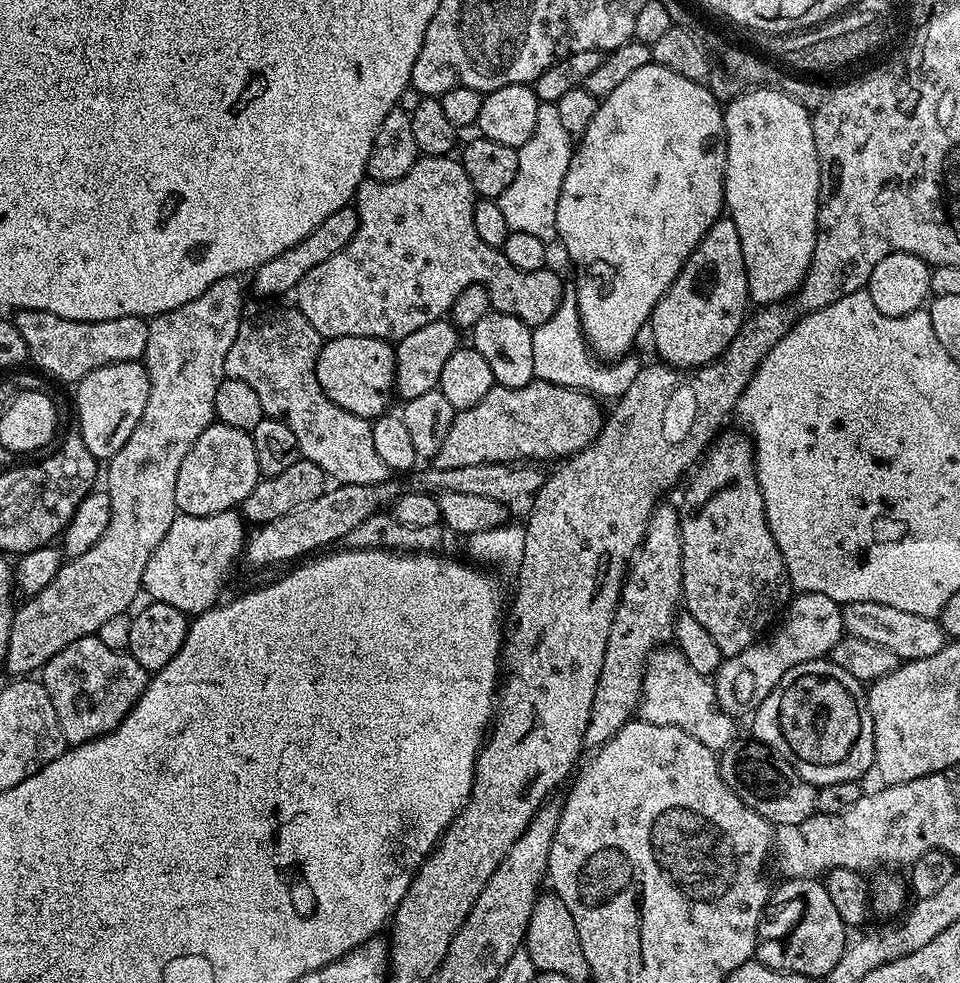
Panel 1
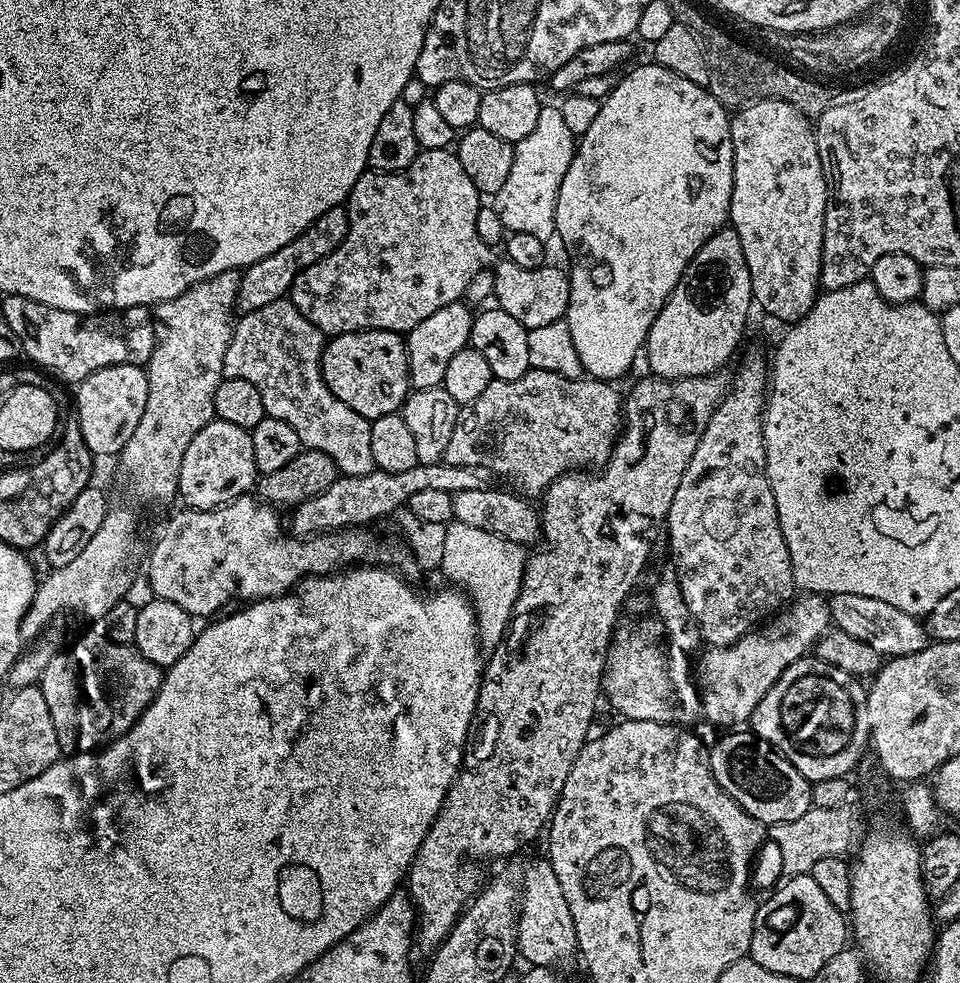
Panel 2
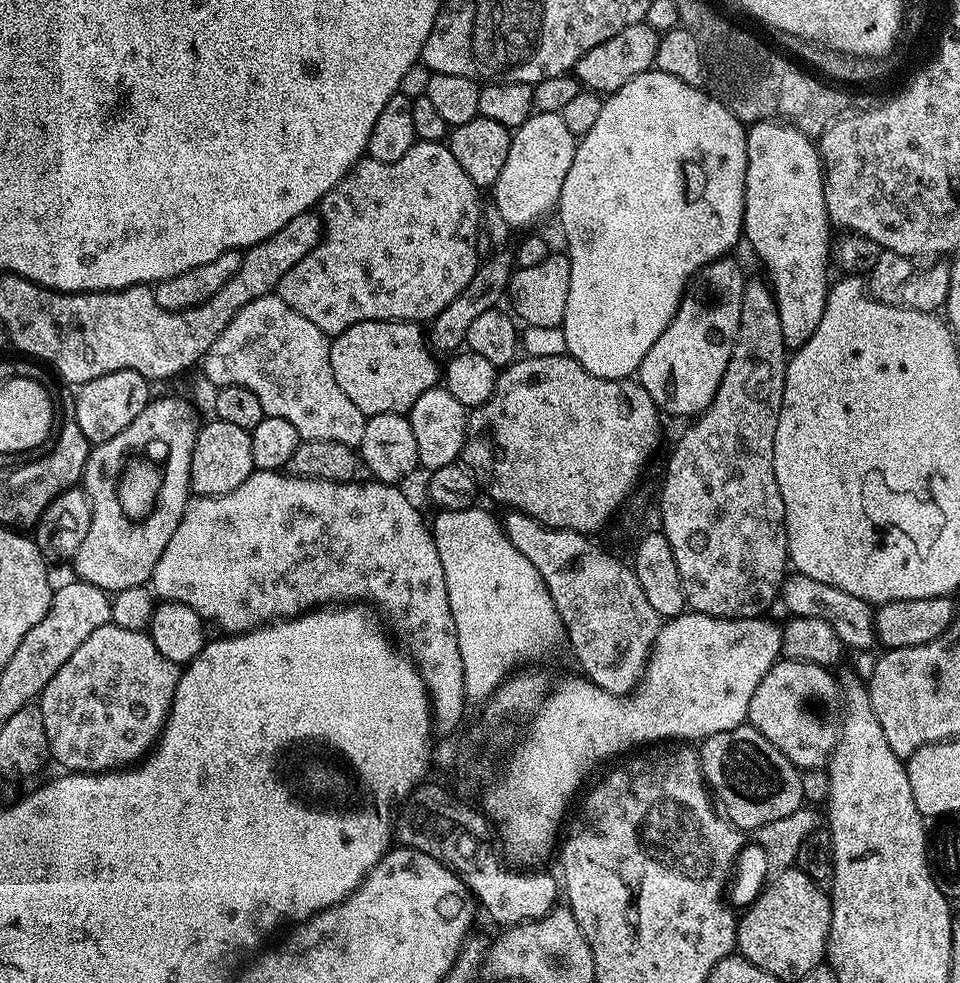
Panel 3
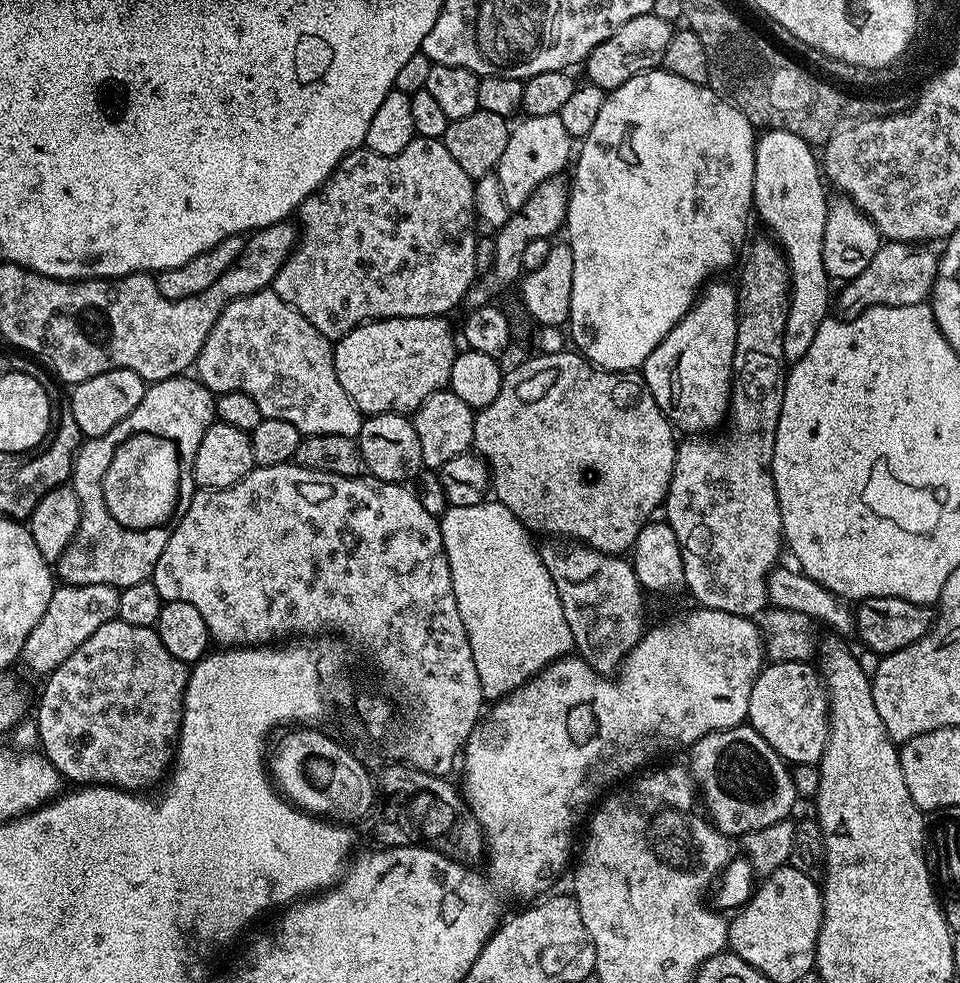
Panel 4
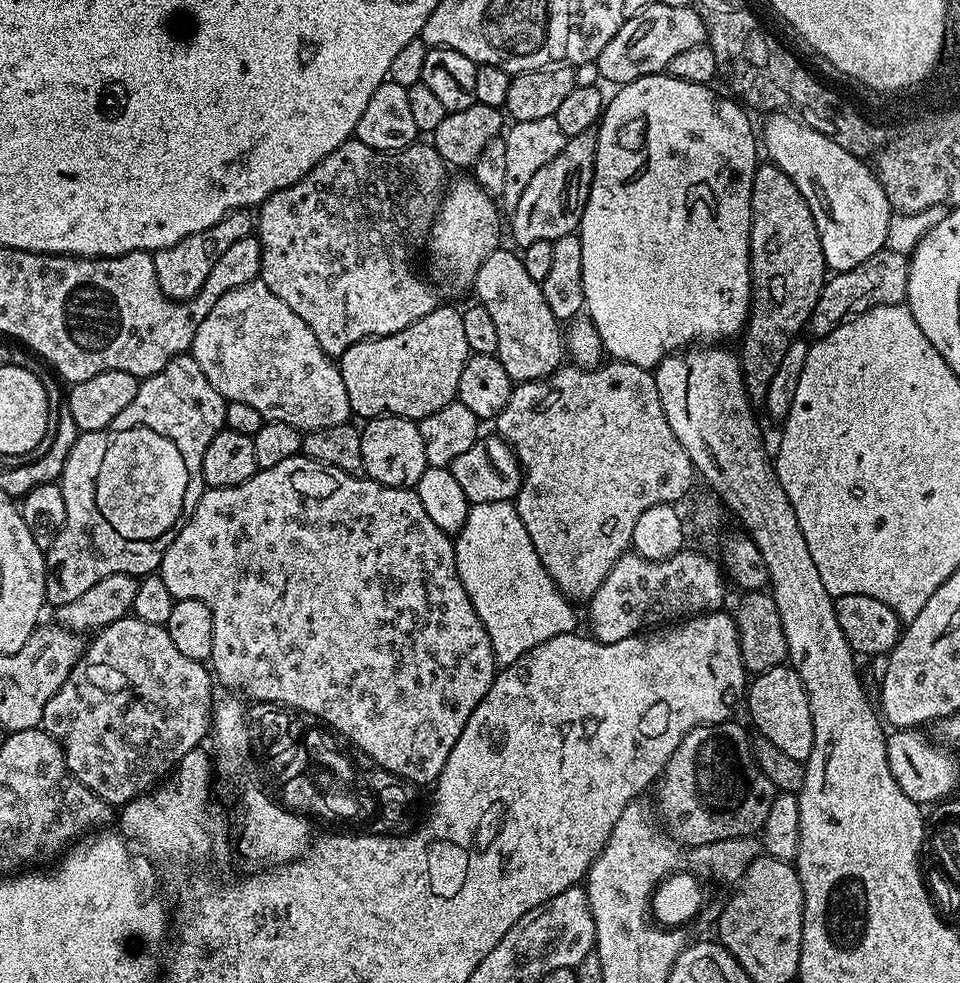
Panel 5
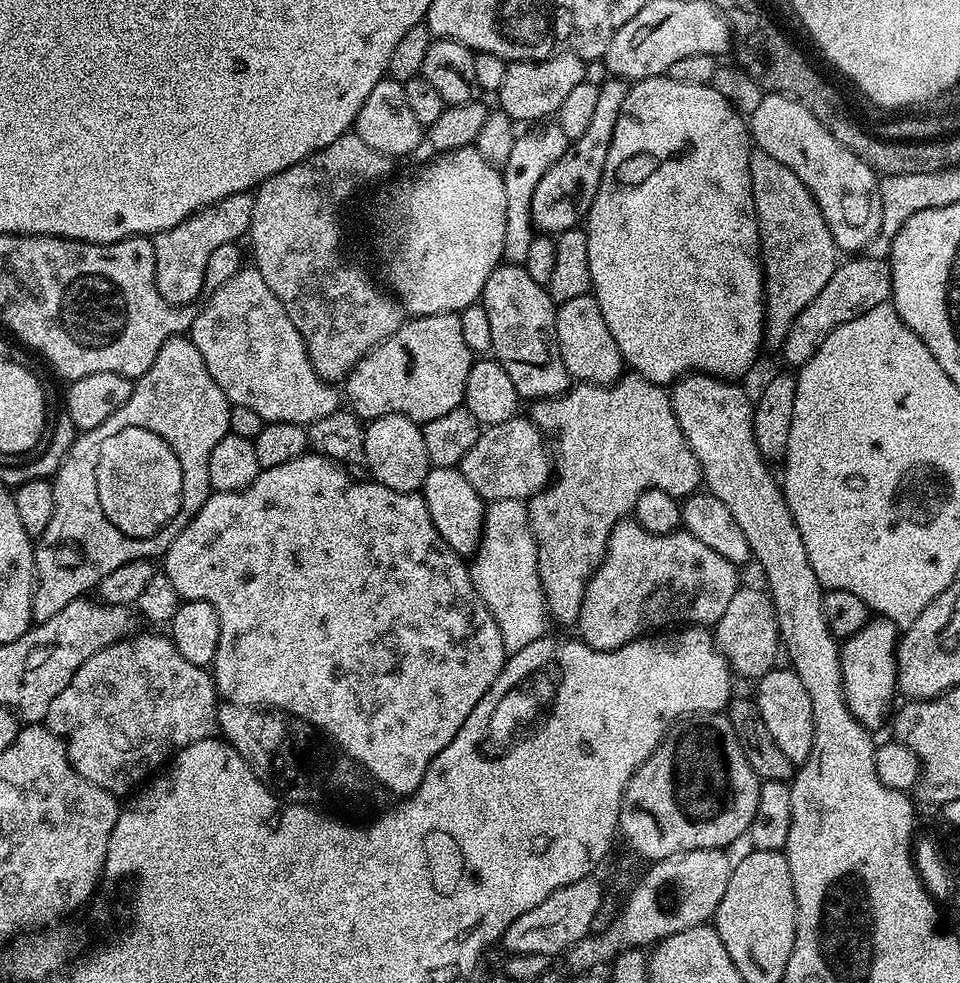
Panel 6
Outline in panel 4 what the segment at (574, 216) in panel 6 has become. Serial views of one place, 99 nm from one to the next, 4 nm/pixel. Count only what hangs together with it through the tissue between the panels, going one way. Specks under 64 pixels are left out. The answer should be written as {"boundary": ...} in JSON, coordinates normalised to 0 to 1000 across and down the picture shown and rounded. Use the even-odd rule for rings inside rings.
{"boundary":[[[578,178],[567,183],[555,193],[546,211],[536,215],[516,237],[517,242],[517,266],[513,274],[504,282],[497,284],[492,292],[488,294],[486,308],[492,313],[501,313],[503,309],[514,308],[517,300],[527,292],[533,284],[536,286],[543,280],[544,274],[542,263],[544,254],[557,244],[571,244],[579,235],[589,231],[592,222],[592,197],[594,187],[586,178]],[[588,181],[588,183],[586,183]],[[539,280],[539,281],[538,281]],[[538,281],[538,282],[536,282]]]}

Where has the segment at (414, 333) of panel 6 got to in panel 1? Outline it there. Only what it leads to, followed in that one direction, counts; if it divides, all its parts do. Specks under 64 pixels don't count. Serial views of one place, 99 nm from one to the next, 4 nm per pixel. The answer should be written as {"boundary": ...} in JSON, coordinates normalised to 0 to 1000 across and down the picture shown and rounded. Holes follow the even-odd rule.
{"boundary":[[[357,342],[339,345],[329,365],[329,379],[335,397],[356,417],[380,425],[401,422],[413,390],[413,355],[403,346],[389,342]]]}

